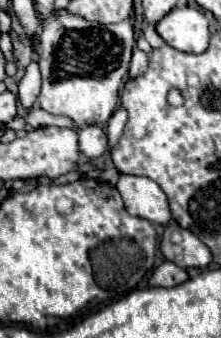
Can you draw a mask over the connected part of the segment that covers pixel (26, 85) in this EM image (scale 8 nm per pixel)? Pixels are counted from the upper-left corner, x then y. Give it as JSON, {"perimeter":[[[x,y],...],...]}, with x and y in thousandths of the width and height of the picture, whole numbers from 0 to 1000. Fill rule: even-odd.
{"perimeter":[[[136,186],[109,210],[100,240],[81,246],[81,299],[109,322],[136,322],[181,275],[181,204],[163,186]]]}

